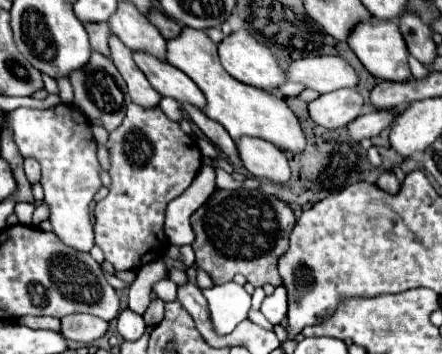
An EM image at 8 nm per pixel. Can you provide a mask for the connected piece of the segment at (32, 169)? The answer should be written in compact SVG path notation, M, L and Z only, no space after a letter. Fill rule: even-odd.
M25 159L25 175L27 175L27 181L33 185L33 183L39 183L39 163L35 159Z

